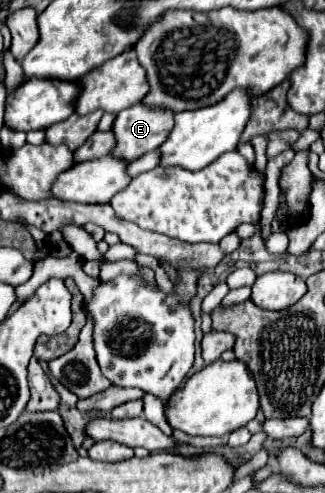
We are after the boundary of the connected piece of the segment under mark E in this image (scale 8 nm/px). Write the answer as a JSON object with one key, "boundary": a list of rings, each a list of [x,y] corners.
{"boundary":[[[142,104],[122,110],[112,126],[116,146],[112,156],[132,162],[146,152],[156,150],[170,134],[174,126],[174,114],[168,110],[154,110]]]}

